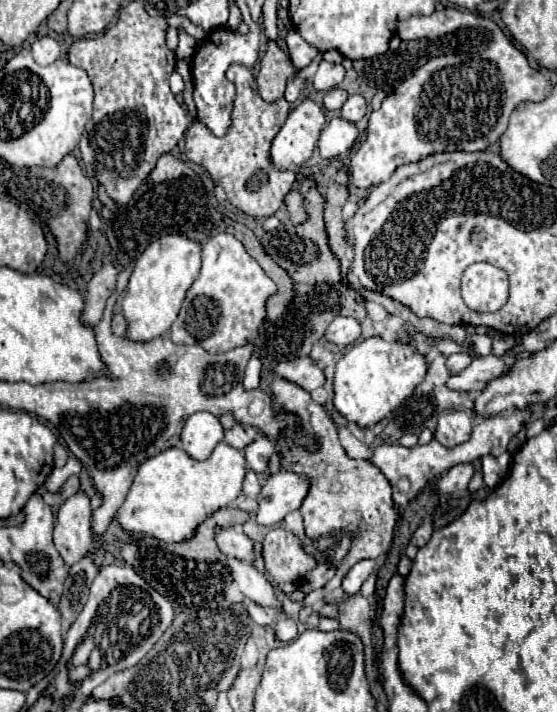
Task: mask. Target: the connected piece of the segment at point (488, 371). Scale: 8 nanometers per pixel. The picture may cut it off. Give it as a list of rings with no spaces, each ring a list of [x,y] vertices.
[[[473,356],[471,364],[459,372],[449,372],[447,388],[461,390],[461,392],[479,392],[495,374],[503,374],[507,366],[511,366],[515,358],[507,356],[505,360],[499,360],[495,356]]]

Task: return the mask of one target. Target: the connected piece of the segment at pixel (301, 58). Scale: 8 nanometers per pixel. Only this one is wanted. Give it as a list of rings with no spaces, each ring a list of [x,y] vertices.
[[[289,30],[287,32],[287,46],[289,46],[289,58],[291,58],[291,64],[301,70],[305,68],[307,64],[311,64],[311,60],[319,54],[319,50],[315,50],[311,44],[307,44],[297,30]]]

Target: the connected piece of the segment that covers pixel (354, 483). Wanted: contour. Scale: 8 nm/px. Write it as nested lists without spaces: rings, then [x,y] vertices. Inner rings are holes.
[[[275,378],[271,382],[271,392],[275,410],[295,414],[299,420],[297,432],[293,432],[293,428],[287,428],[279,440],[273,440],[273,444],[283,470],[305,474],[311,480],[309,494],[299,508],[305,524],[305,536],[319,538],[323,534],[329,534],[331,530],[359,532],[359,538],[353,540],[349,554],[345,556],[343,563],[336,567],[333,579],[323,588],[310,592],[302,601],[303,607],[311,607],[316,611],[330,600],[335,600],[338,604],[345,602],[344,597],[348,595],[341,588],[341,583],[353,564],[363,558],[377,558],[383,552],[389,552],[399,514],[393,508],[391,484],[383,478],[383,474],[379,474],[379,468],[375,468],[367,460],[355,460],[347,456],[339,442],[335,424],[327,416],[323,406],[309,396],[309,392],[283,378]],[[307,440],[313,442],[317,448],[309,450]]]

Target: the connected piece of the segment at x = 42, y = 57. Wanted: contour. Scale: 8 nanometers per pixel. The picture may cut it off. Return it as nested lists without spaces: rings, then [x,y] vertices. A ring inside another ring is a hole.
[[[43,36],[31,44],[31,52],[37,64],[47,66],[59,58],[59,44],[51,36]]]

